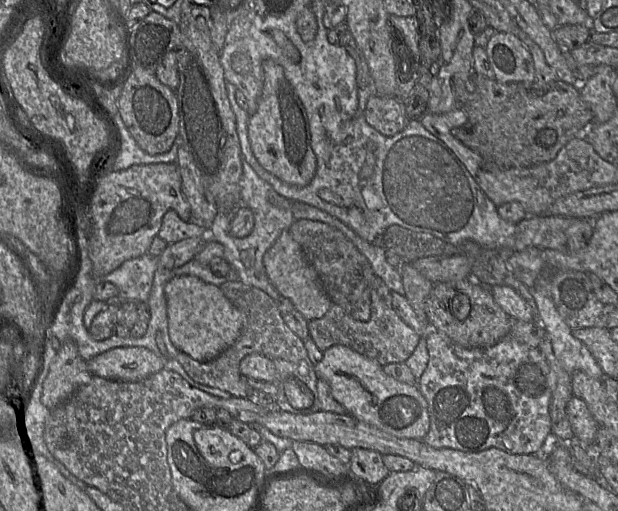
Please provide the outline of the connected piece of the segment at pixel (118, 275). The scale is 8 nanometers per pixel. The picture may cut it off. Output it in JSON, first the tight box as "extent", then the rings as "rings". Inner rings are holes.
{"extent":[102,253,158,302],"rings":[[[146,253],[124,262],[120,267],[102,277],[102,282],[111,282],[118,288],[116,302],[147,302],[158,269],[158,257]]]}

